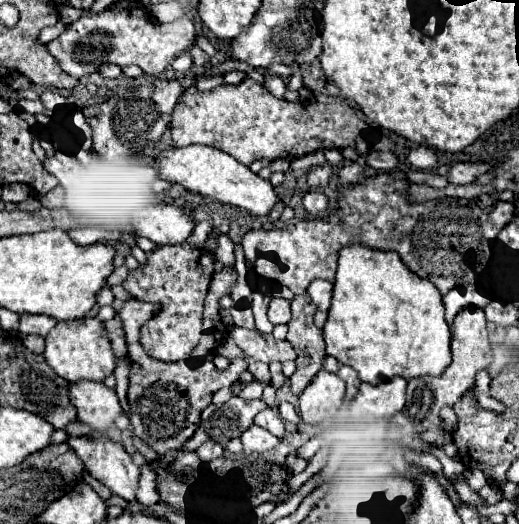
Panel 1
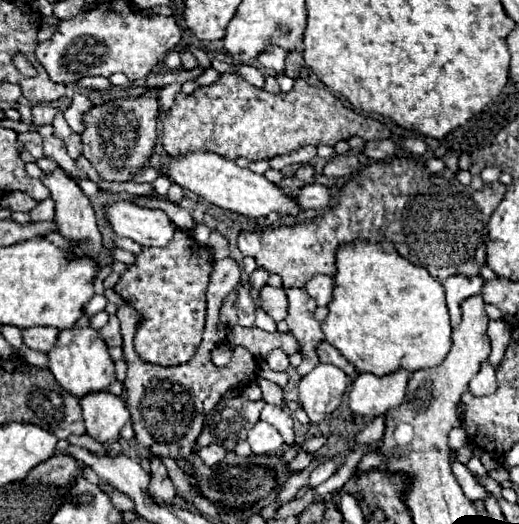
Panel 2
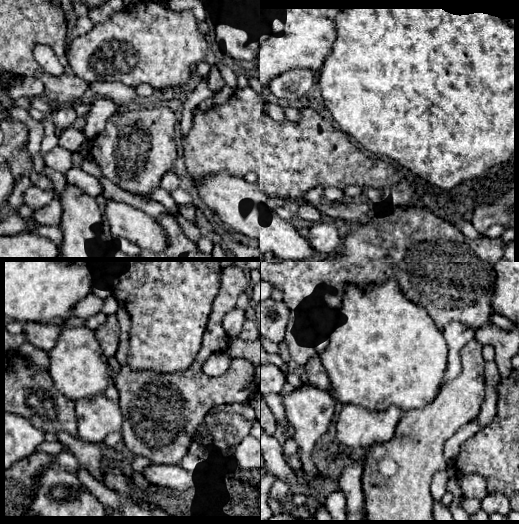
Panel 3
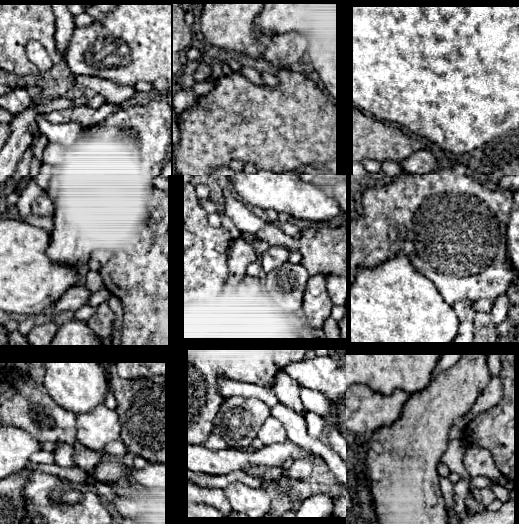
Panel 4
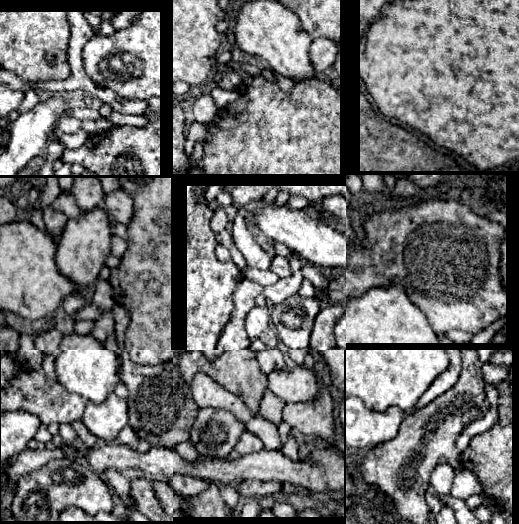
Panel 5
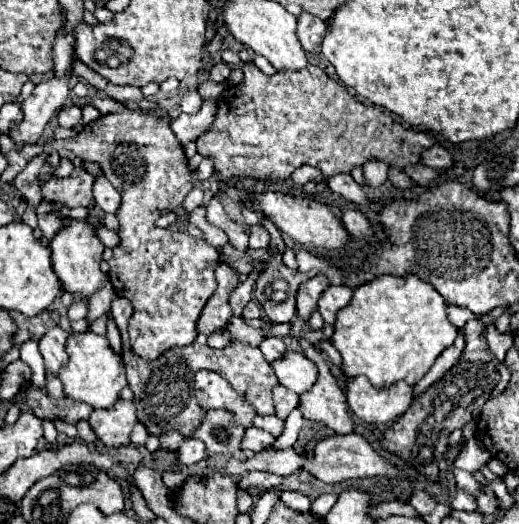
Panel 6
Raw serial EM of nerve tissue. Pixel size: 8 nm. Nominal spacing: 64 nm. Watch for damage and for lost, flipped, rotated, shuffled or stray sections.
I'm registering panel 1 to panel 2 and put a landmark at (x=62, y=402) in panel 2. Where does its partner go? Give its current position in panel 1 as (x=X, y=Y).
(x=58, y=393)

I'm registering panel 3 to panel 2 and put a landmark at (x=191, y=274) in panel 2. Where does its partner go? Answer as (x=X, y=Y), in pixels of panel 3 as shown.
(x=196, y=284)

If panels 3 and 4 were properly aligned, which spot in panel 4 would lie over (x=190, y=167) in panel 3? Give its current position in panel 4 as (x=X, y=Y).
(x=177, y=156)

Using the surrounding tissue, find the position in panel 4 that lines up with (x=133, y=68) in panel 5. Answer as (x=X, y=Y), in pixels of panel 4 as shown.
(x=122, y=57)

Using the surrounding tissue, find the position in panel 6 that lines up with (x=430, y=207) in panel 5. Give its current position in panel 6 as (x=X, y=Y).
(x=432, y=188)

